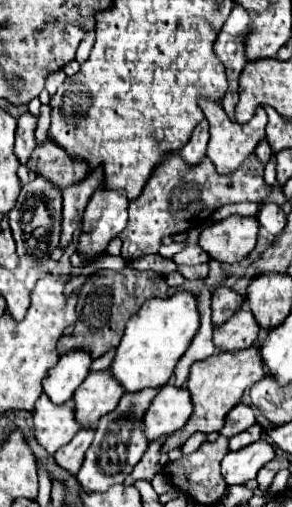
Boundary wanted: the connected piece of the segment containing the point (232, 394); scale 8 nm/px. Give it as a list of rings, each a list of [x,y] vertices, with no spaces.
[[[258,345],[248,347],[246,351],[234,351],[230,357],[226,351],[212,355],[210,359],[198,361],[194,363],[194,367],[190,369],[190,377],[188,377],[188,391],[192,395],[192,403],[194,403],[194,413],[190,415],[190,419],[186,421],[186,427],[178,429],[174,435],[168,435],[166,443],[164,443],[164,451],[170,451],[174,447],[184,445],[184,441],[194,433],[194,431],[220,431],[224,425],[224,417],[226,413],[240,403],[242,393],[246,389],[250,389],[258,379],[262,379],[266,375],[264,367],[262,367],[262,357],[258,355]]]

